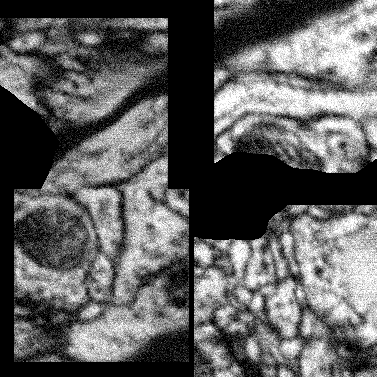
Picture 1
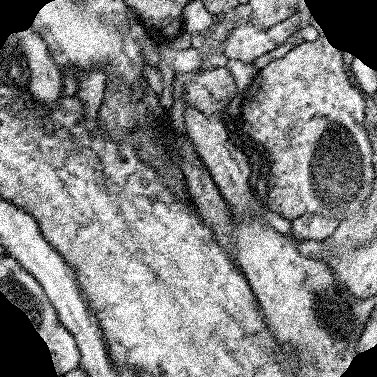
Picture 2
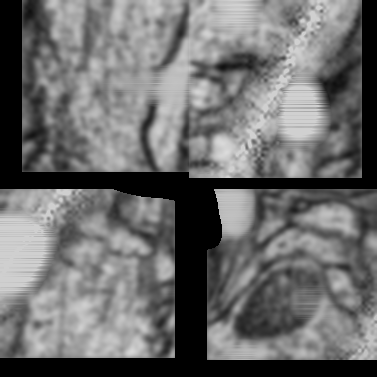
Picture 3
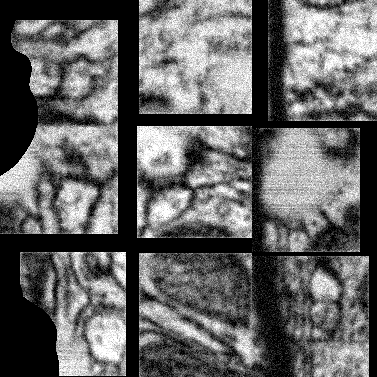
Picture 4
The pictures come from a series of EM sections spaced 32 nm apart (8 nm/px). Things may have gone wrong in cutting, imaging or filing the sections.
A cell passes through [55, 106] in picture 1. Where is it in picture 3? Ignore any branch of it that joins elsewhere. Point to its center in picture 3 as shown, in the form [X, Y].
[334, 170]

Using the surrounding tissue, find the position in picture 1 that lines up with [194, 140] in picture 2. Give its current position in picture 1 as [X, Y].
[157, 26]

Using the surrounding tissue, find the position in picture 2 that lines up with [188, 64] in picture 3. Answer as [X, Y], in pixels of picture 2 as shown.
[57, 294]

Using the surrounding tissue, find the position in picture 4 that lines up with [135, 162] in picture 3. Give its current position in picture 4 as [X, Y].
[341, 20]

